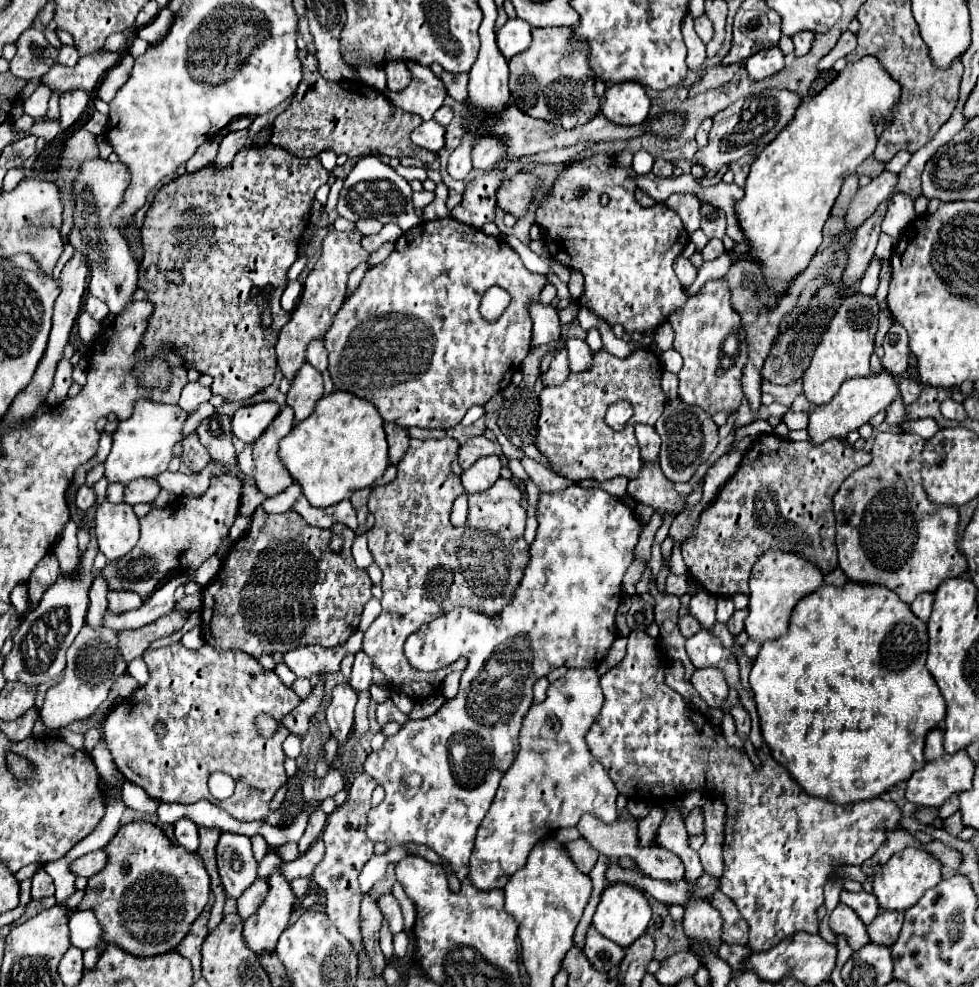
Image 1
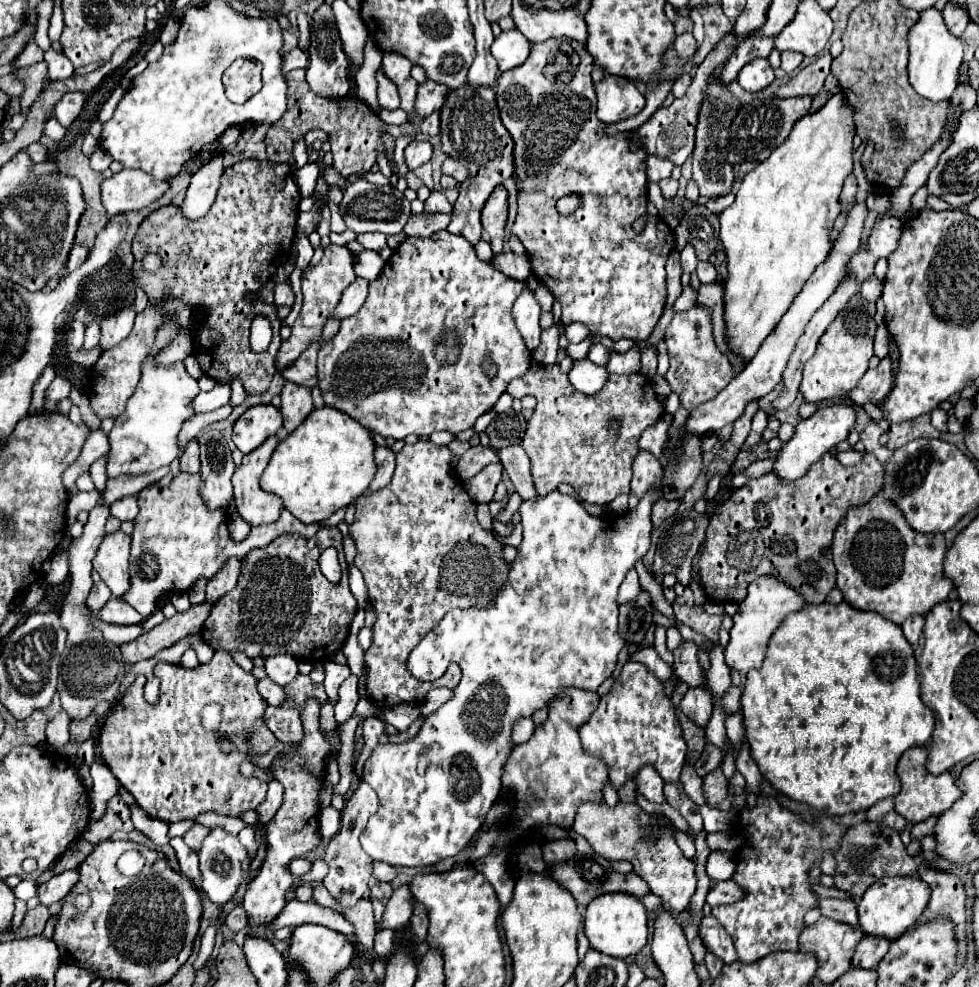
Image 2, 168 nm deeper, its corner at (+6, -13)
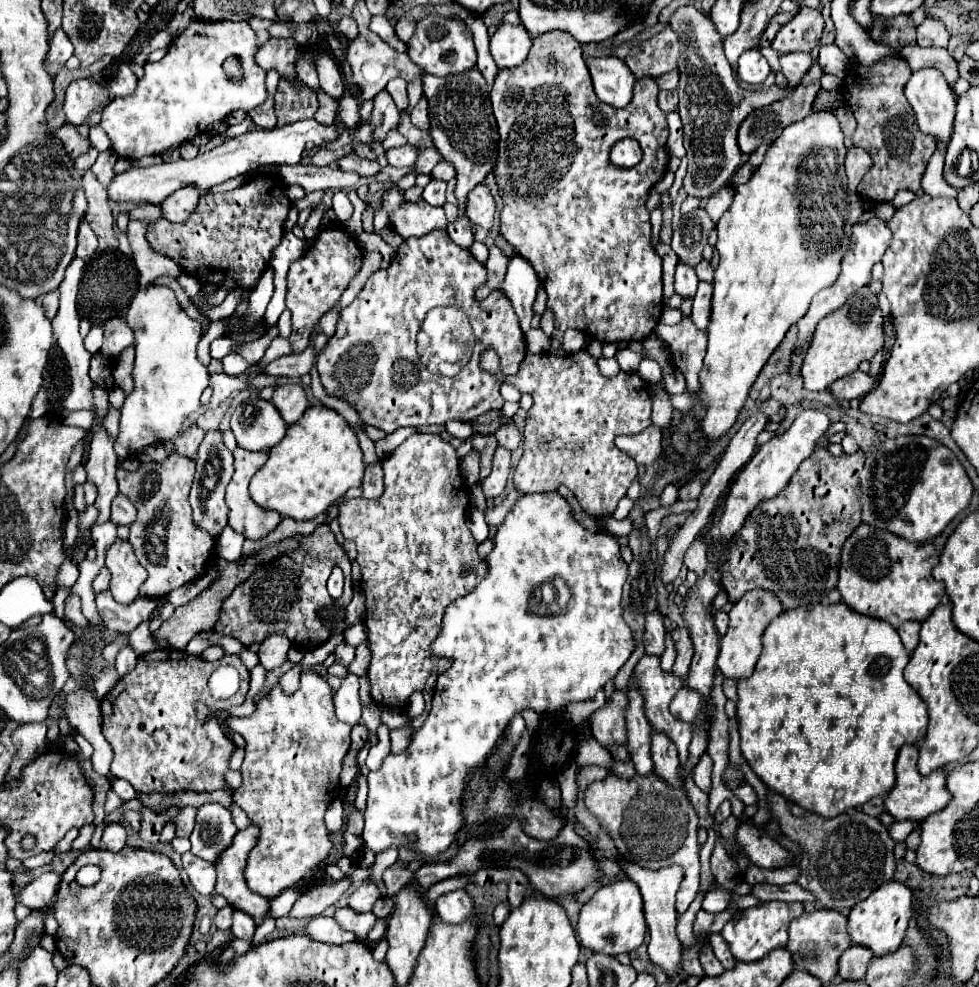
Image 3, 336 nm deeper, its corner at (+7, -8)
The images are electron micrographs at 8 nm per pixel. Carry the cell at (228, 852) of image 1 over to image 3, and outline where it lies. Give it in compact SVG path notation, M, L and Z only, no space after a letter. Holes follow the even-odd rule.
M219 803L203 805L197 811L195 829L189 837L191 853L215 865L215 861L219 861L219 853L223 853L223 849L231 845L235 833L237 827L231 819L229 809Z

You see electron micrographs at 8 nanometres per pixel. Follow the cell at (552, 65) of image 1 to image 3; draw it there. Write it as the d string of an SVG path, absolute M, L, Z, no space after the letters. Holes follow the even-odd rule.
M547 31L539 37L533 39L533 47L527 55L527 59L519 65L519 67L511 67L511 69L501 69L495 77L493 89L491 89L491 105L493 105L493 113L499 125L499 159L497 159L497 167L495 167L495 177L497 177L497 185L499 185L499 193L505 201L505 207L501 211L501 235L515 247L515 251L527 259L533 269L537 271L537 277L541 279L545 291L547 291L547 307L553 309L555 313L555 327L559 331L567 331L567 329L579 329L595 339L599 339L601 343L617 343L617 341L645 341L655 325L659 323L661 311L663 311L663 281L661 281L661 257L657 255L655 247L651 245L651 223L649 223L649 211L645 207L649 189L665 175L667 171L667 151L665 151L665 141L667 141L667 121L665 121L665 113L659 109L657 105L657 93L659 87L655 83L653 77L643 77L637 79L635 83L635 93L633 93L633 101L623 107L623 109L615 109L609 107L605 103L601 103L597 99L597 95L593 93L593 83L591 83L591 75L589 69L585 65L583 59L583 51L581 45L565 31ZM631 137L635 141L639 141L641 149L643 149L643 159L635 165L635 167L617 167L611 163L609 153L613 149L613 145L619 139Z

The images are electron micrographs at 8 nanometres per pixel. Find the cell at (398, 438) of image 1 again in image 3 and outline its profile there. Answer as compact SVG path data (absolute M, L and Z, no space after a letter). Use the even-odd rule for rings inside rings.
M381 461L367 465L365 479L363 479L363 497L377 499L383 493L383 465Z

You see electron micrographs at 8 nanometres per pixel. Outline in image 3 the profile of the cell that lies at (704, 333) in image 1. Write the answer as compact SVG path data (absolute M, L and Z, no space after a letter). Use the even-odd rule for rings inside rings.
M683 317L677 325L659 323L655 327L655 333L667 345L673 359L671 365L683 371L687 381L687 393L697 393L701 389L699 373L707 349L707 333L697 329L689 317Z

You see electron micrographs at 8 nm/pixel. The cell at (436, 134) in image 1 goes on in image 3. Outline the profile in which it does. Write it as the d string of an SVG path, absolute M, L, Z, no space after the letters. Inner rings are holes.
M403 145L399 149L389 149L387 153L387 161L393 167L413 167L417 161L417 145Z

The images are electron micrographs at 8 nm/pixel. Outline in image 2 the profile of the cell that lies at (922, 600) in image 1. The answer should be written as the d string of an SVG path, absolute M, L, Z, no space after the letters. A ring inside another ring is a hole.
M912 616L908 618L904 624L902 624L902 632L904 632L904 638L914 646L922 634L922 628L924 628L924 616Z

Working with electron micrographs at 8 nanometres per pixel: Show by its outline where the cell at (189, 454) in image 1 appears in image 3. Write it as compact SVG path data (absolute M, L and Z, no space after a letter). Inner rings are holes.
M191 425L185 433L181 433L177 439L175 439L175 451L183 457L191 457L195 459L195 453L197 453L197 447L199 443L203 441L205 437L205 431L199 429L197 425Z

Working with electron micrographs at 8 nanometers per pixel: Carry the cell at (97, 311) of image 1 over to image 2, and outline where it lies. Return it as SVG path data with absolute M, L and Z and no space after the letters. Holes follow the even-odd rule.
M90 322L88 328L86 328L86 338L84 338L84 348L86 350L92 350L98 346L98 340L100 340L100 326L98 322Z

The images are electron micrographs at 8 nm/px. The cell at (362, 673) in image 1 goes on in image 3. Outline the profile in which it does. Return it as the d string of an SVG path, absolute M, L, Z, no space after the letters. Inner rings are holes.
M347 673L341 679L341 689L333 697L337 717L349 725L357 725L361 721L361 701L359 701L359 677Z

